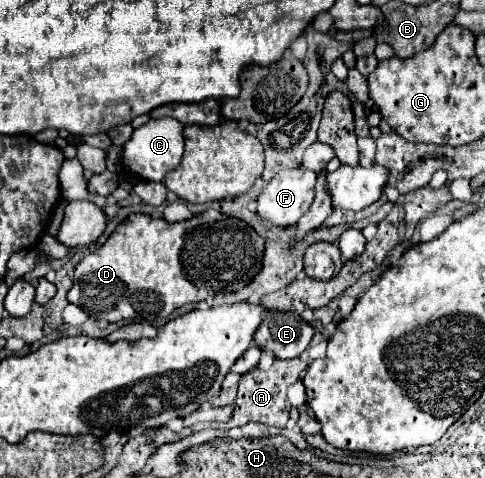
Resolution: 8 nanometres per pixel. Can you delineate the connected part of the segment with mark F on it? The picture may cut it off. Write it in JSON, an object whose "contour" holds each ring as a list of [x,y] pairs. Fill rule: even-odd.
{"contour":[[[304,168],[282,170],[258,196],[258,216],[274,226],[294,226],[314,202],[316,174]]]}

